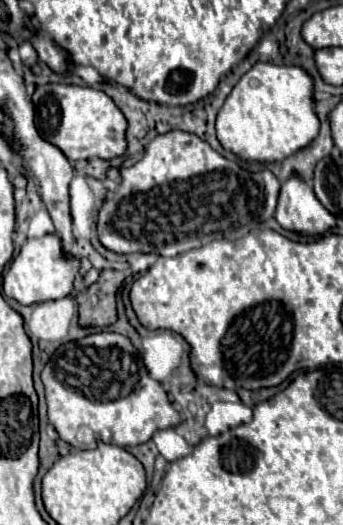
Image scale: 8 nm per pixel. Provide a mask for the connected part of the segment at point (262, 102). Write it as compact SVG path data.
M258 62L226 98L216 118L216 134L224 148L244 160L280 162L316 138L320 122L312 106L312 78L302 68Z

